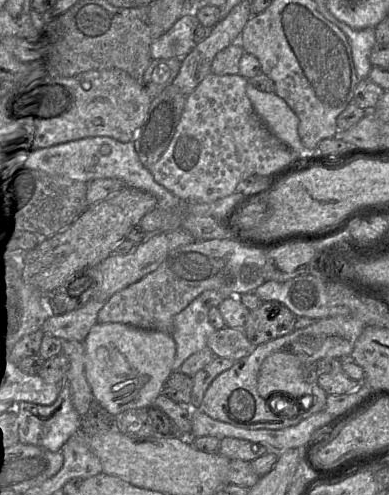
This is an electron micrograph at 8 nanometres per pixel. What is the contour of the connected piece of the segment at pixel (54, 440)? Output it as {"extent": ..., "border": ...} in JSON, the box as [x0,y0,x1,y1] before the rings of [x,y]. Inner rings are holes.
{"extent":[20,385,81,452],"border":[[[64,385],[51,405],[23,404],[20,406],[20,443],[59,452],[65,442],[80,429],[81,416],[72,405],[70,390]]]}

